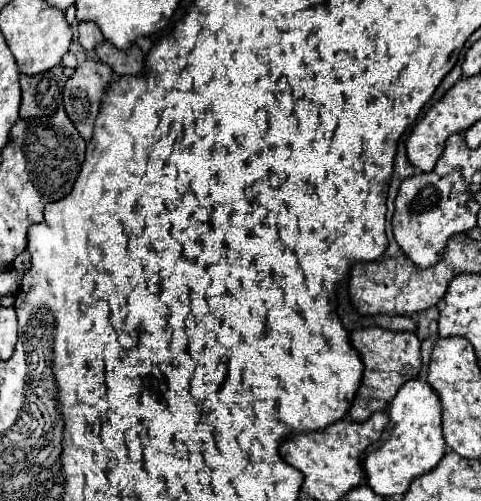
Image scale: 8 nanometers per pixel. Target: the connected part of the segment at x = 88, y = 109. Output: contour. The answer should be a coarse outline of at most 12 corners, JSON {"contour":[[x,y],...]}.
{"contour":[[86,57],[64,87],[64,109],[84,139],[112,81],[106,63]]}

